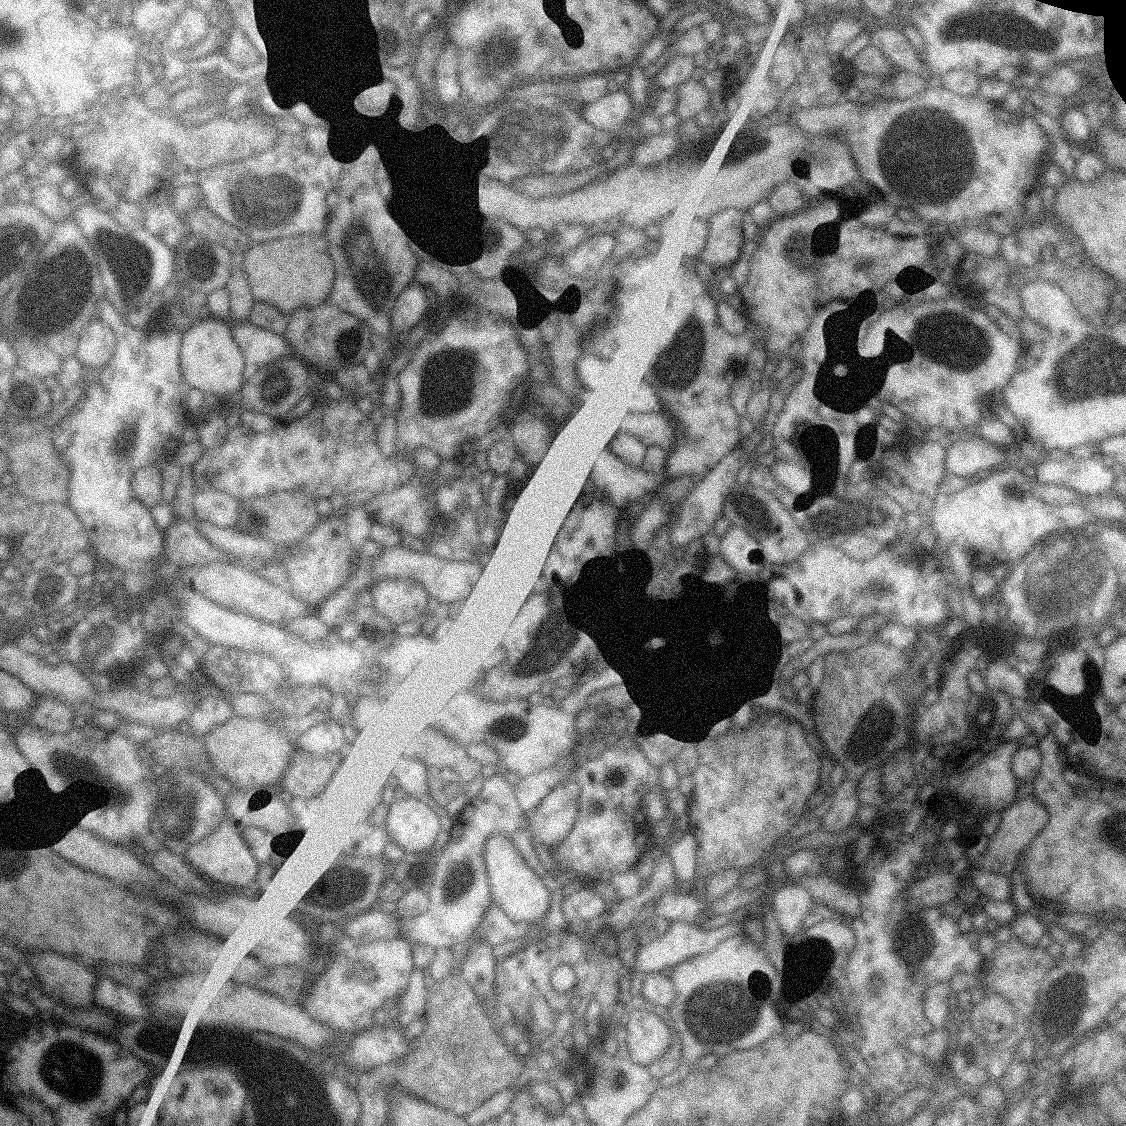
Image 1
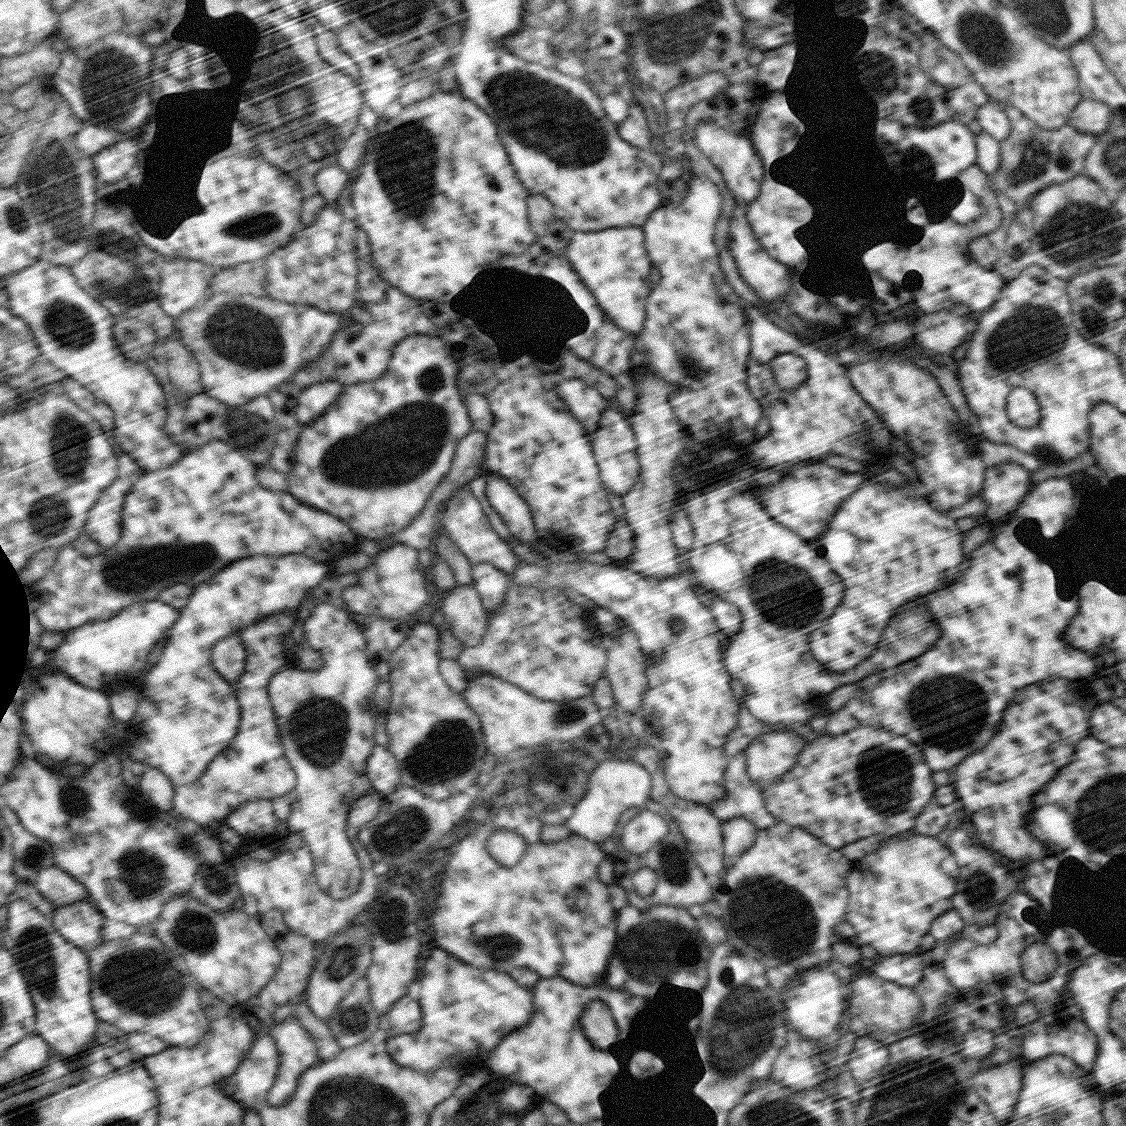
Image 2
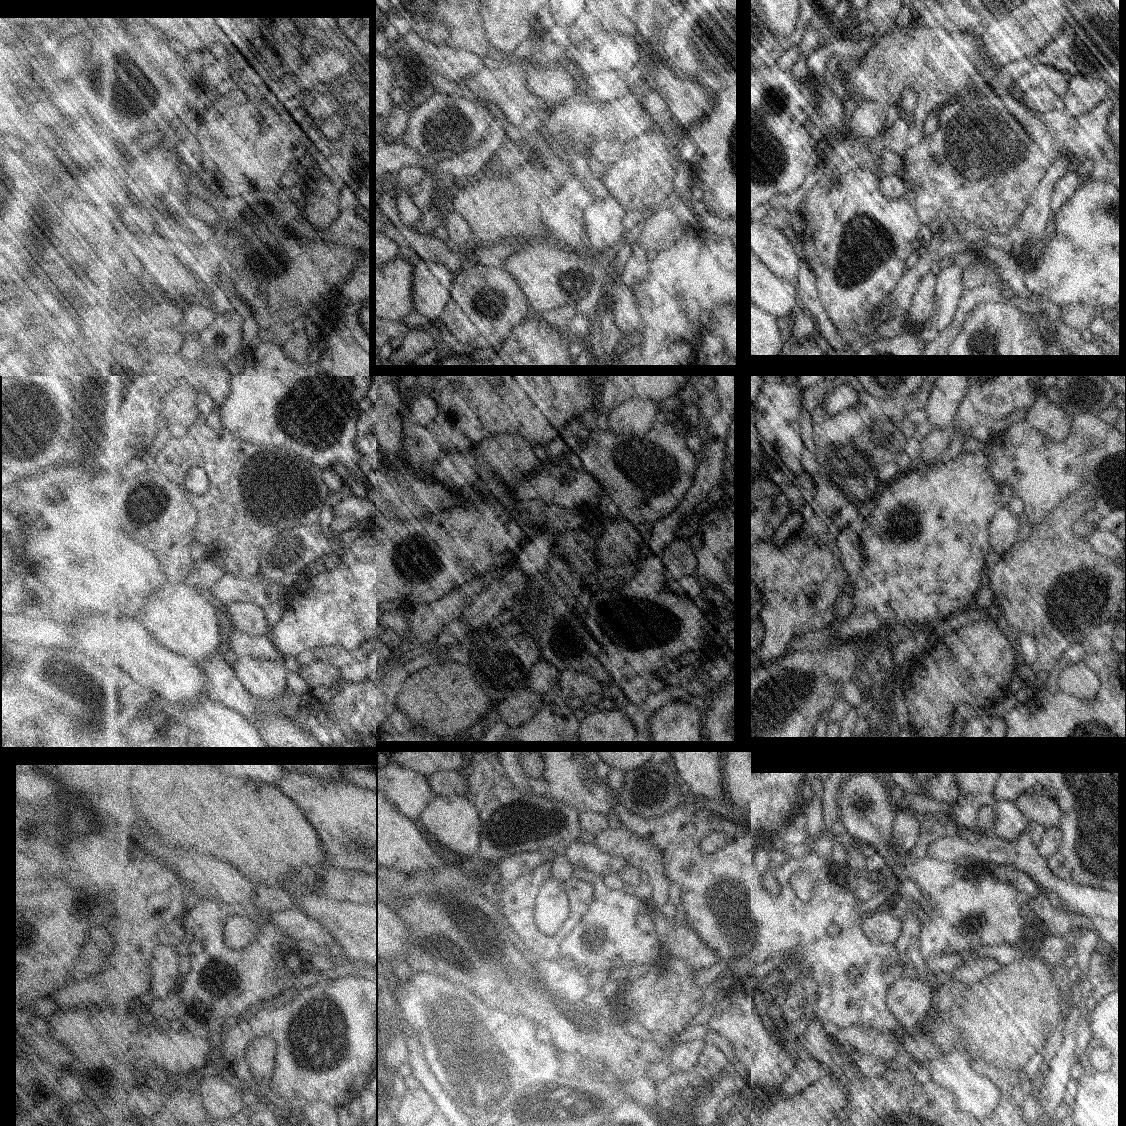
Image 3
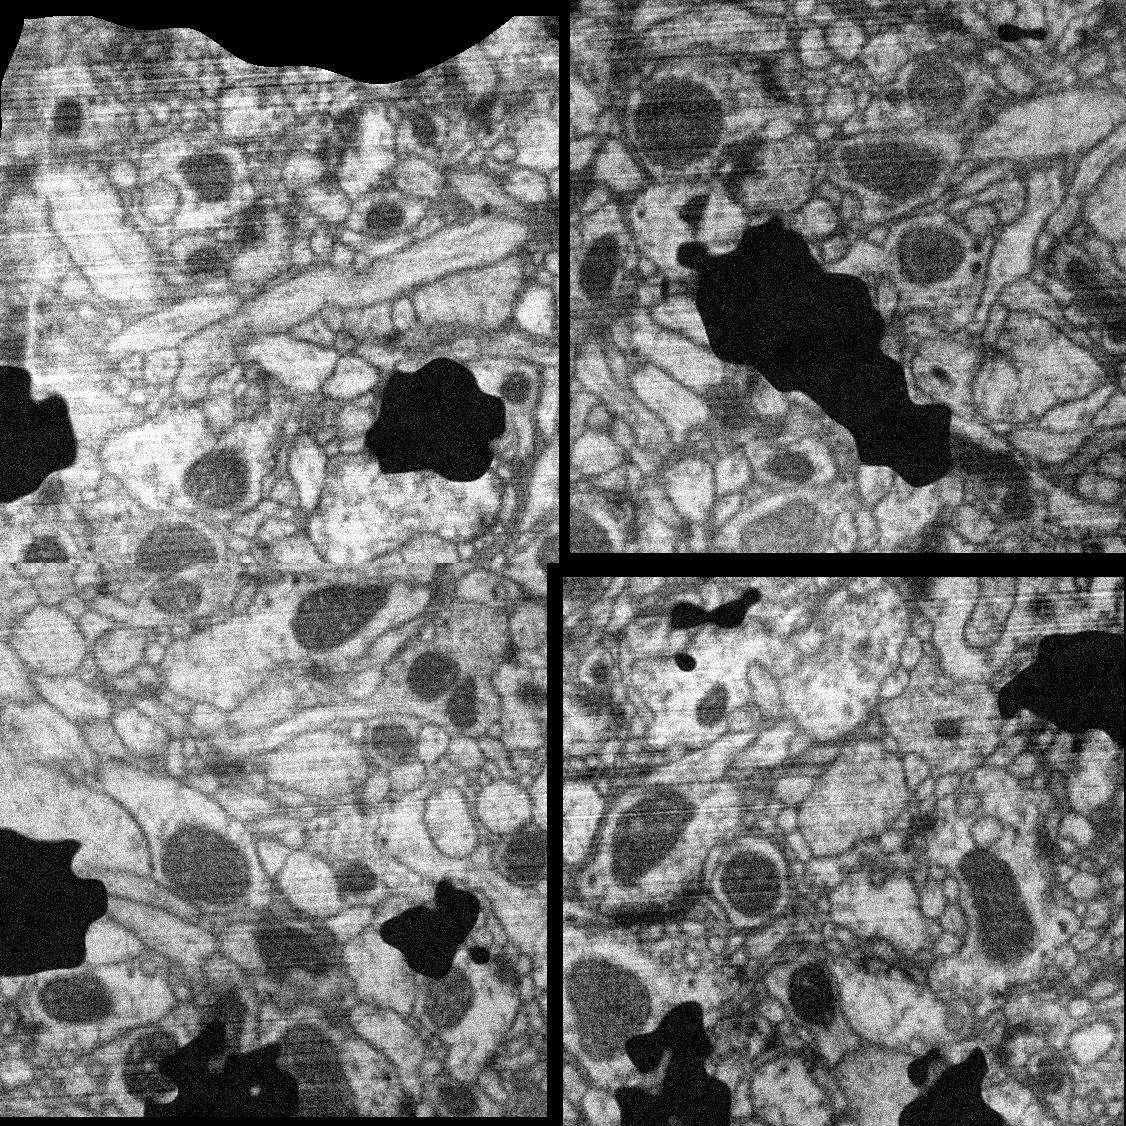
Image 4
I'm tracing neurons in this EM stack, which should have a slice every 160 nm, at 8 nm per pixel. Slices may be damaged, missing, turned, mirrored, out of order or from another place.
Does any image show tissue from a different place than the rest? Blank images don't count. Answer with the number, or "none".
2

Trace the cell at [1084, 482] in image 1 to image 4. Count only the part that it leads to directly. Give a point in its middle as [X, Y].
[1050, 448]

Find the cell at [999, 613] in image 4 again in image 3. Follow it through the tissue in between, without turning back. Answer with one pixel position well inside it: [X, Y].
[1050, 585]

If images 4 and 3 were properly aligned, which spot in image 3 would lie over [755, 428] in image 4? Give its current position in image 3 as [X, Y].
[826, 329]

